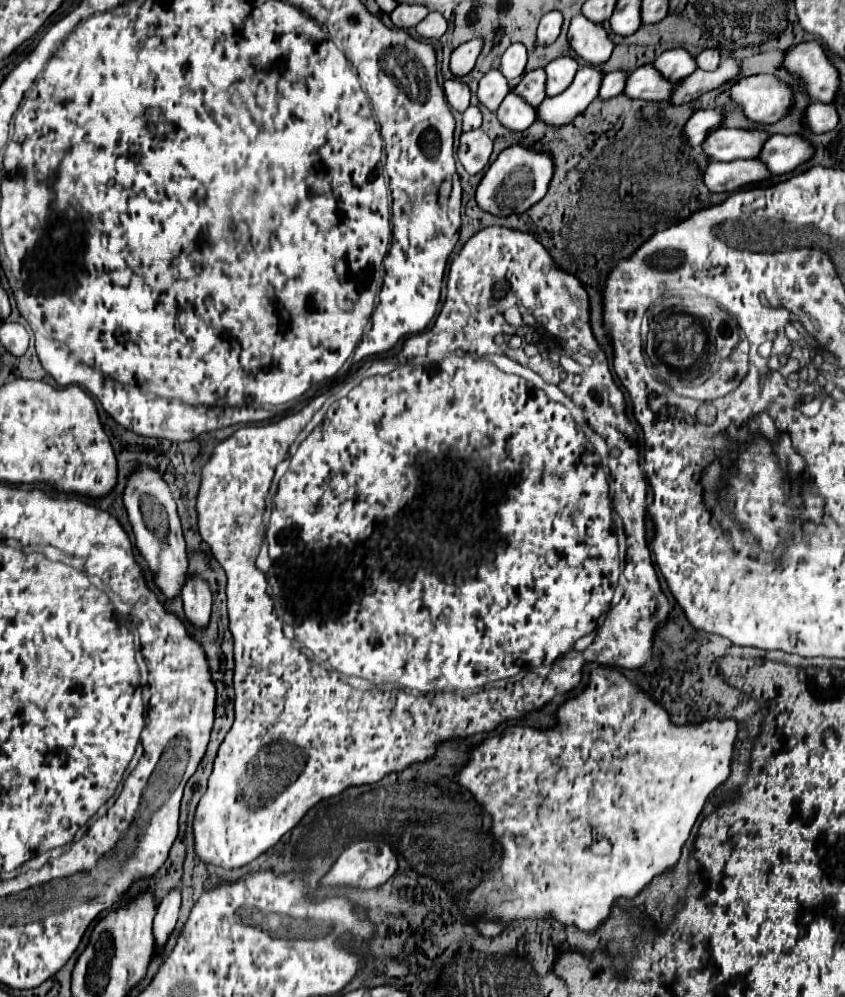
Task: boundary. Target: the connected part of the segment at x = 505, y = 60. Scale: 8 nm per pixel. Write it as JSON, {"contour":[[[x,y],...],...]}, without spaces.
{"contour":[[[513,43],[501,57],[501,65],[499,71],[507,77],[507,79],[515,79],[523,75],[527,63],[527,49],[521,43]]]}

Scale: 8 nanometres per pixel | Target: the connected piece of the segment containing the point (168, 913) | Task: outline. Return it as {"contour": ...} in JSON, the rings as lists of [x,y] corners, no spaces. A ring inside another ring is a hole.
{"contour":[[[175,887],[159,901],[159,907],[157,907],[157,915],[153,923],[153,935],[155,935],[157,947],[163,947],[165,941],[169,939],[169,933],[175,929],[179,909],[181,909],[181,889]]]}

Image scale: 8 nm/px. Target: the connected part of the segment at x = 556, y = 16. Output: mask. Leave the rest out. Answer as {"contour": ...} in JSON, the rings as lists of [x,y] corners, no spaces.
{"contour":[[[549,11],[541,19],[539,29],[537,29],[537,41],[539,41],[539,45],[551,45],[559,37],[561,25],[563,25],[561,11]]]}

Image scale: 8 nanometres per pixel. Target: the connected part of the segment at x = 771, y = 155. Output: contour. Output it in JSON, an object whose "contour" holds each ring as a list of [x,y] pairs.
{"contour":[[[771,135],[759,159],[767,161],[767,167],[775,175],[781,175],[807,163],[813,155],[815,147],[803,135]]]}

